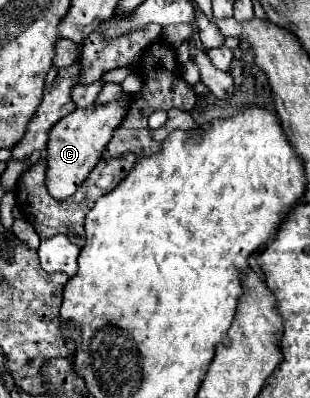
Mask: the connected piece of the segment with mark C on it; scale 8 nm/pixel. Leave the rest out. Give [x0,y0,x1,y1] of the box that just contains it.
[45,94,129,200]

